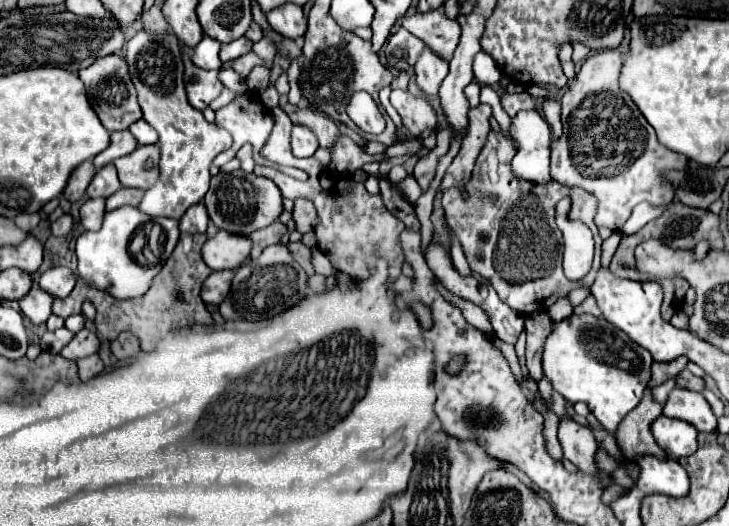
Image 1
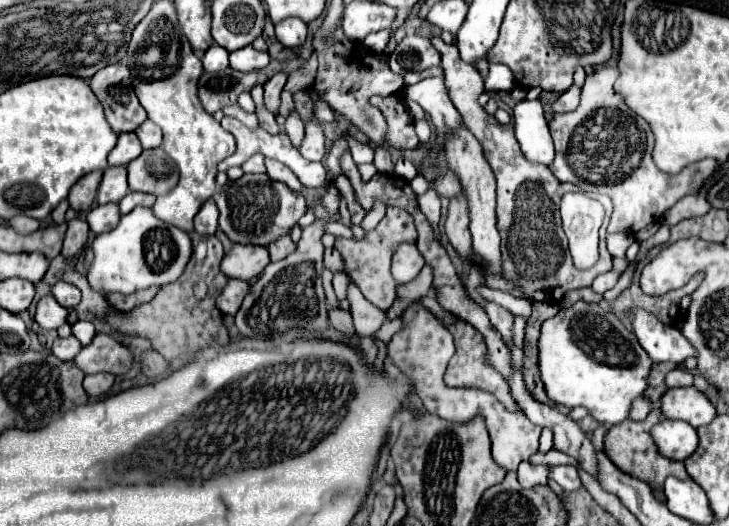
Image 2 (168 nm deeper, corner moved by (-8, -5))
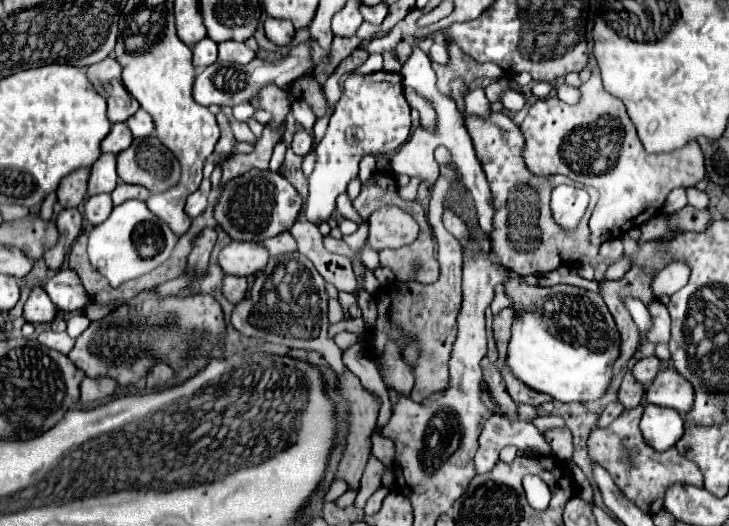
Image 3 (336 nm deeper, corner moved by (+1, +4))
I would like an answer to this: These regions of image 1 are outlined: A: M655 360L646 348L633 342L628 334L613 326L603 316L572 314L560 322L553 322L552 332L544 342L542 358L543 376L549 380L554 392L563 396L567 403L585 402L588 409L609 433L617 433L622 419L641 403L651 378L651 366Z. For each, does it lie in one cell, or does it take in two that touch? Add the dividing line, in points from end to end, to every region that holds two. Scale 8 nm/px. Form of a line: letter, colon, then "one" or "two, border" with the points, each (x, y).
A: one

